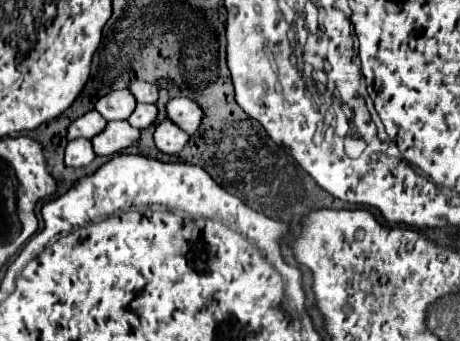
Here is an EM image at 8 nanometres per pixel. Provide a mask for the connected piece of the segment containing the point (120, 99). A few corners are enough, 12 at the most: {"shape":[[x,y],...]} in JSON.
{"shape":[[128,89],[108,93],[96,103],[108,121],[128,119],[136,97]]}

